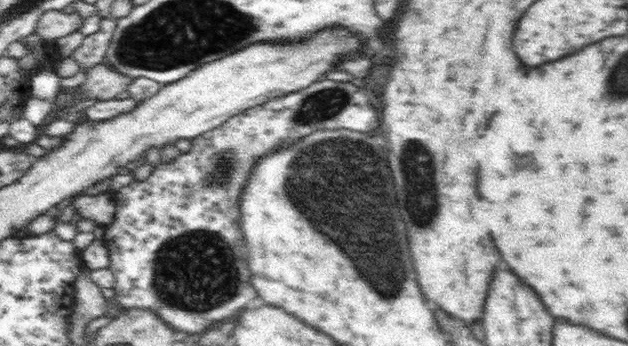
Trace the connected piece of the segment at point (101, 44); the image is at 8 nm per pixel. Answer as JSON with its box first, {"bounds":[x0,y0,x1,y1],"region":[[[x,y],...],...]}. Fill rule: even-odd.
{"bounds":[70,18,115,71],"region":[[[107,18],[99,23],[99,30],[87,35],[81,46],[74,49],[70,54],[79,66],[79,71],[89,71],[93,66],[101,64],[105,49],[109,46],[115,31],[115,19]]]}

